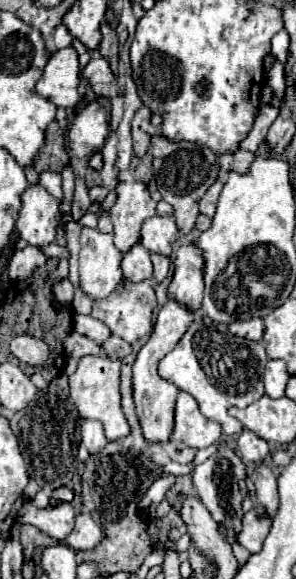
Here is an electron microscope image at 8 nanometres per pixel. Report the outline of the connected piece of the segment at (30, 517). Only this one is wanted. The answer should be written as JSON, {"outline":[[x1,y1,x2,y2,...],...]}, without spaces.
{"outline":[[28,501,20,511,20,523,32,523,52,539,64,541,74,529,74,509,72,503,38,509]]}

